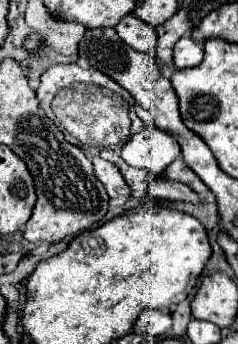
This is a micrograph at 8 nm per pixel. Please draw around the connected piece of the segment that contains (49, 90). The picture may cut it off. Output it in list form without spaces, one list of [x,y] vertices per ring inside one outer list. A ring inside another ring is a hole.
[[[53,64],[49,66],[43,74],[41,74],[41,86],[37,90],[37,98],[39,98],[39,106],[41,110],[45,110],[45,114],[49,118],[55,118],[51,112],[51,100],[57,94],[59,88],[69,86],[69,84],[77,84],[77,82],[87,82],[87,84],[97,84],[103,88],[109,88],[117,94],[121,94],[127,102],[135,102],[131,98],[131,94],[127,90],[123,90],[123,86],[119,86],[113,78],[107,78],[101,70],[95,68],[79,68],[79,64]]]

